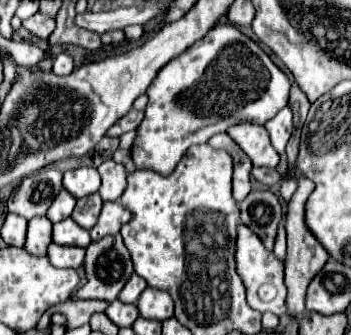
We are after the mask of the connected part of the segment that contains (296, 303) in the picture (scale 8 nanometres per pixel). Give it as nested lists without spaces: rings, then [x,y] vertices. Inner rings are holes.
[[[299,176],[299,186],[287,204],[287,226],[285,226],[285,230],[287,230],[287,256],[285,256],[287,300],[285,300],[285,306],[287,306],[287,314],[291,318],[299,318],[305,312],[307,288],[309,288],[311,280],[317,276],[317,272],[321,270],[321,266],[325,266],[325,262],[329,258],[325,248],[317,242],[317,238],[313,238],[313,234],[309,234],[309,230],[305,226],[305,200],[309,198],[311,192],[313,192],[313,182]]]

